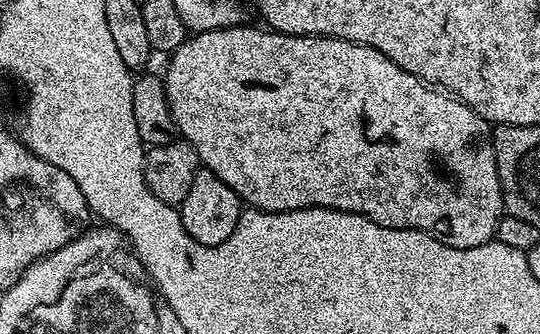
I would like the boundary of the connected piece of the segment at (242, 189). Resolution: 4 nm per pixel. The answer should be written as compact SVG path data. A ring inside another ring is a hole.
M234 27L231 29L216 29L215 31L207 31L206 33L193 33L168 58L169 70L163 73L163 80L165 82L165 94L171 107L173 122L177 125L177 133L184 140L188 141L190 147L197 152L198 162L204 168L211 170L216 177L223 179L223 183L227 183L227 187L231 187L231 191L235 191L235 195L240 197L248 208L262 209L268 213L282 213L283 211L295 211L296 209L338 209L339 211L347 211L348 213L358 213L375 223L379 223L383 227L418 229L424 233L431 233L443 243L447 243L447 247L459 247L460 249L479 247L483 243L496 238L497 224L501 222L502 216L505 213L505 204L503 203L503 195L501 194L499 171L495 167L490 122L484 121L475 110L467 107L462 101L457 100L456 97L418 79L415 75L411 75L407 71L403 71L403 67L399 67L394 61L387 59L387 55L383 55L366 45L355 45L352 41L344 41L338 37L292 37L289 33L275 33L265 27L260 27L261 29L245 28Z

